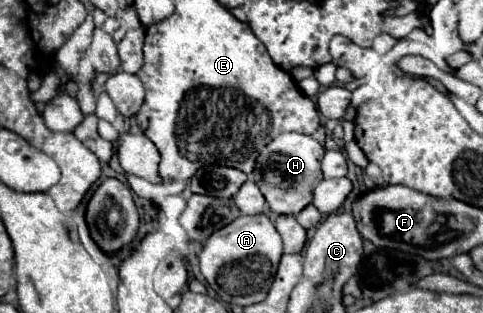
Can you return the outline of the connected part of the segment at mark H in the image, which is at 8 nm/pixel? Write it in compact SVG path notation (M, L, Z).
M281 133L275 137L255 163L255 183L259 185L267 205L275 215L299 213L313 199L313 187L321 181L321 157L325 149L311 135L305 133Z

